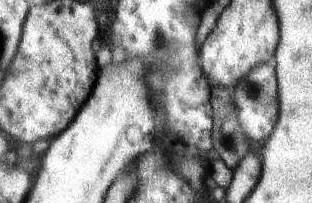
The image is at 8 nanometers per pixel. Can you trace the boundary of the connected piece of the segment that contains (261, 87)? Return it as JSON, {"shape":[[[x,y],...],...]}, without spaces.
{"shape":[[[271,64],[253,71],[239,86],[233,89],[236,104],[240,109],[240,120],[243,129],[253,141],[265,141],[274,134],[279,121],[280,83],[277,67]]]}

